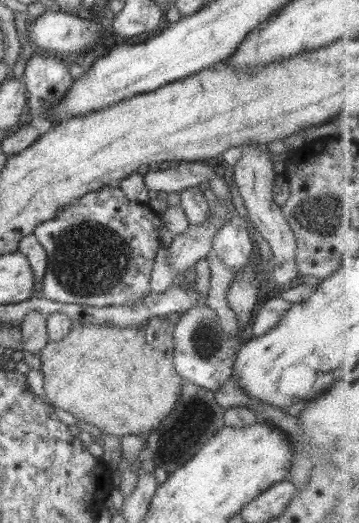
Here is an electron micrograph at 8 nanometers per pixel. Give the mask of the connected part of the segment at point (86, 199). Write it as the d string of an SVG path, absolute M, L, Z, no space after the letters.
M117 185L87 192L71 204L57 210L50 220L35 226L32 232L47 256L47 266L41 282L43 297L53 302L75 303L81 306L129 306L145 298L150 289L150 272L160 250L159 215L147 204L127 200Z

